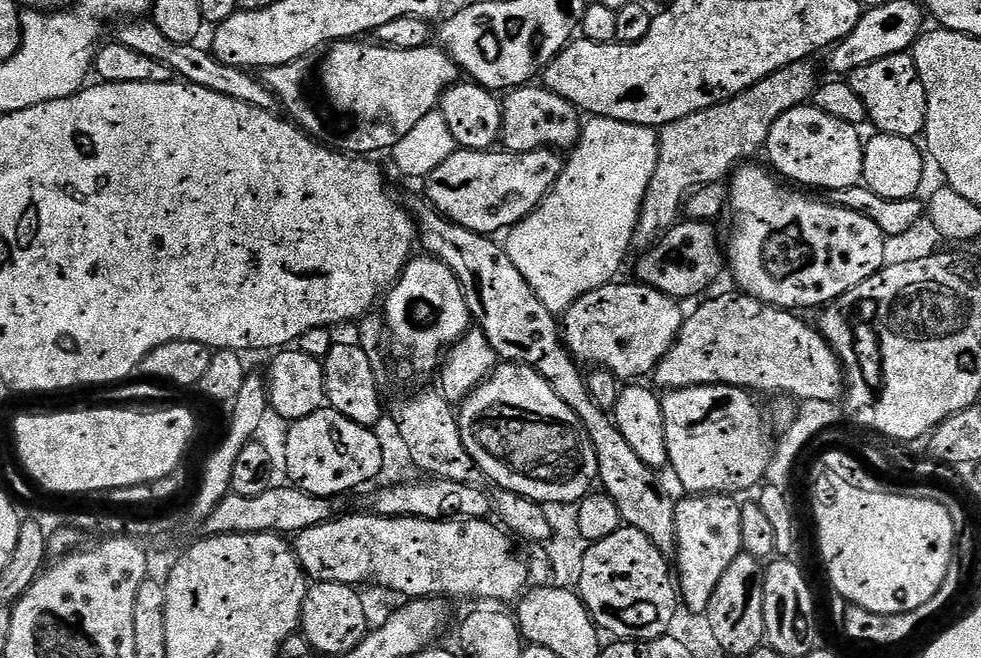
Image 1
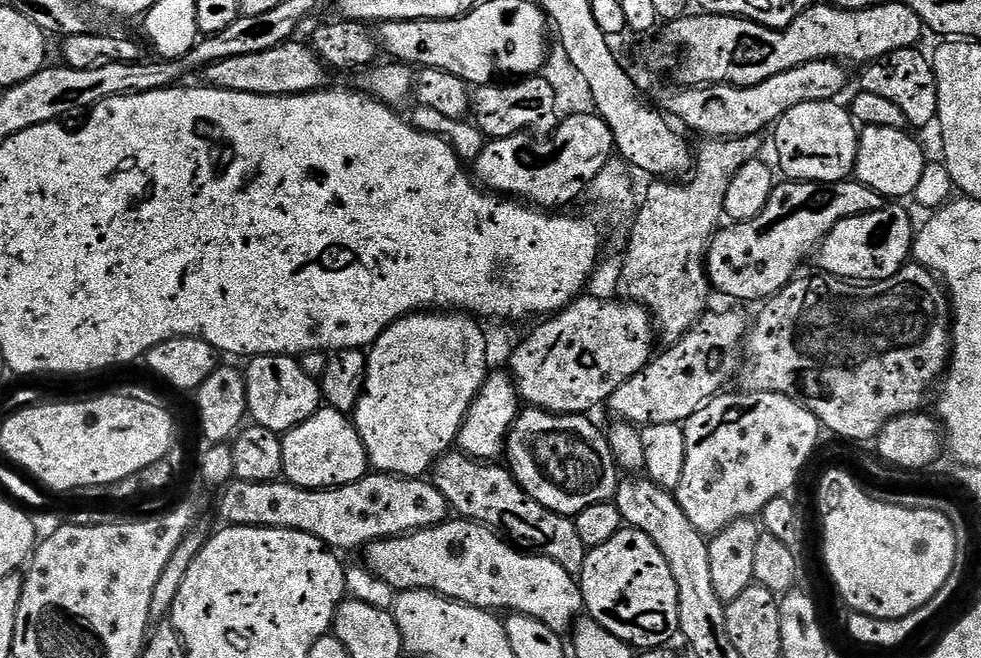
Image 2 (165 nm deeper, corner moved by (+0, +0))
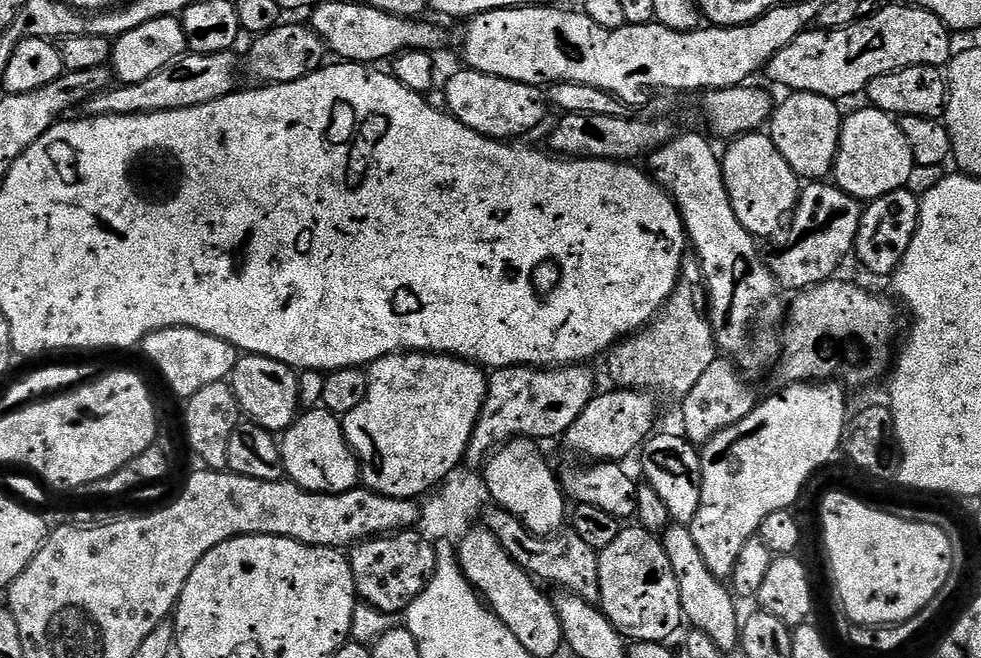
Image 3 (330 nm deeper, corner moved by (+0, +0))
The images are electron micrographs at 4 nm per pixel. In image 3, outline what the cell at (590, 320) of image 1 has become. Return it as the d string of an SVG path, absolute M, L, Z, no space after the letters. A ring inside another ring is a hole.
M531 366L495 369L488 376L486 402L468 443L467 467L479 469L493 450L519 436L537 442L545 442L551 436L563 437L594 395L594 389L588 384L564 384L564 372L563 367L551 370Z

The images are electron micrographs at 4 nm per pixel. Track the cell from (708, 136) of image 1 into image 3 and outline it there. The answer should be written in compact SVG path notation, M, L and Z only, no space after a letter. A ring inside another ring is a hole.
M688 278L681 279L656 319L647 328L625 336L607 353L608 376L616 383L613 385L620 390L647 392L657 397L683 398L690 394L698 378L702 378L702 374L706 374L706 369L718 358L705 300L703 291L696 292Z

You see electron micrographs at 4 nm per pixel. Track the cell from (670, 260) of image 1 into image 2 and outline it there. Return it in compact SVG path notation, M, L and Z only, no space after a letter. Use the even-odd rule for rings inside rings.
M855 178L840 180L837 184L810 184L807 182L783 182L773 187L770 198L764 208L754 218L729 223L721 227L716 235L708 242L706 257L706 271L708 282L713 289L716 288L724 296L733 296L736 300L760 300L769 298L781 292L790 281L801 271L800 263L811 257L826 234L838 222L846 218L861 216L885 207L885 197L879 196L870 186L861 184Z

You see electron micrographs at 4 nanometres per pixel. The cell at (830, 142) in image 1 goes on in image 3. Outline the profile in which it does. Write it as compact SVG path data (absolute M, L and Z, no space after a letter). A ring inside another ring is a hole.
M794 92L785 97L781 104L779 101L775 105L766 125L767 135L771 136L778 154L782 154L801 181L827 181L833 175L840 149L841 105L835 100L809 92Z

